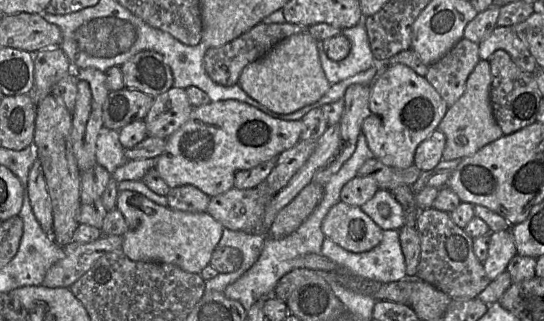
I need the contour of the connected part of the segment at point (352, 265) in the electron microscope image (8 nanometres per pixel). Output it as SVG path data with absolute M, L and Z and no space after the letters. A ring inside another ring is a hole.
M383 230L381 242L362 253L349 252L325 238L321 254L349 273L365 279L389 283L406 277L398 230Z

